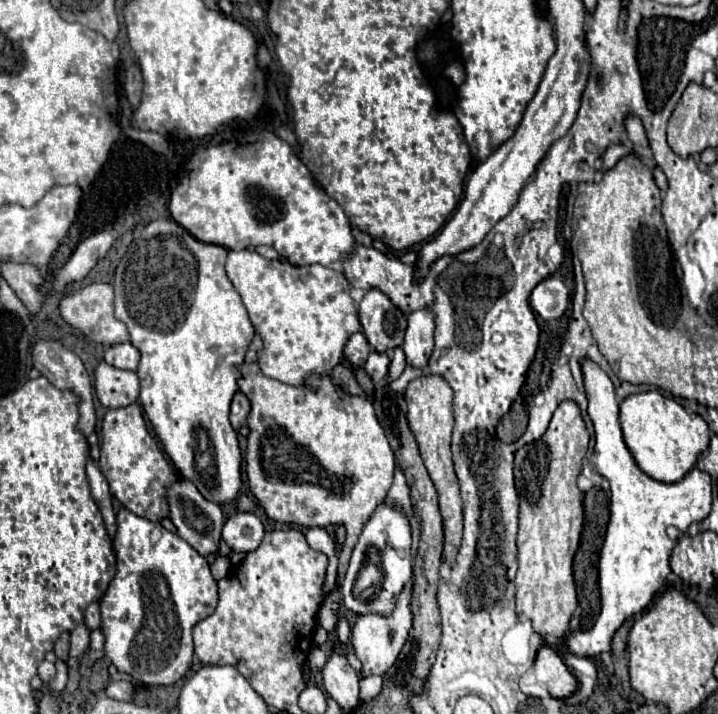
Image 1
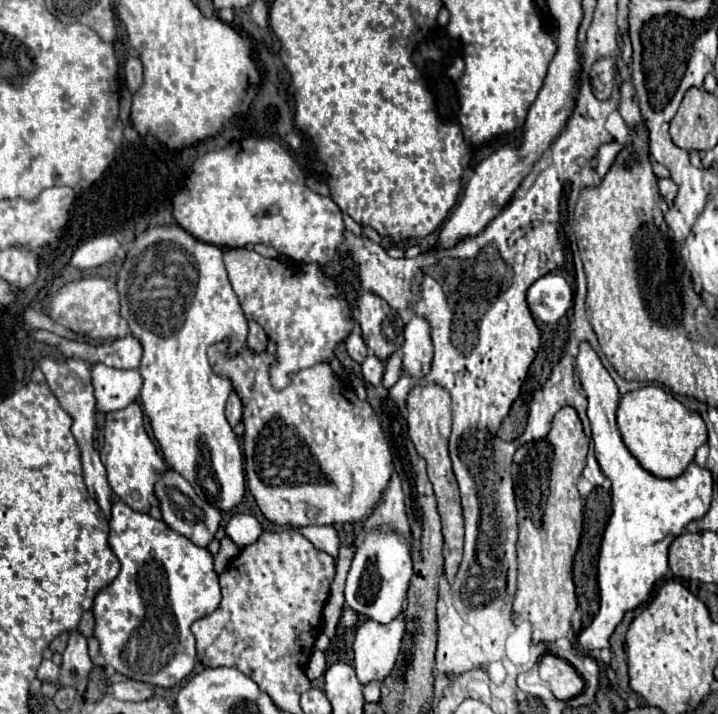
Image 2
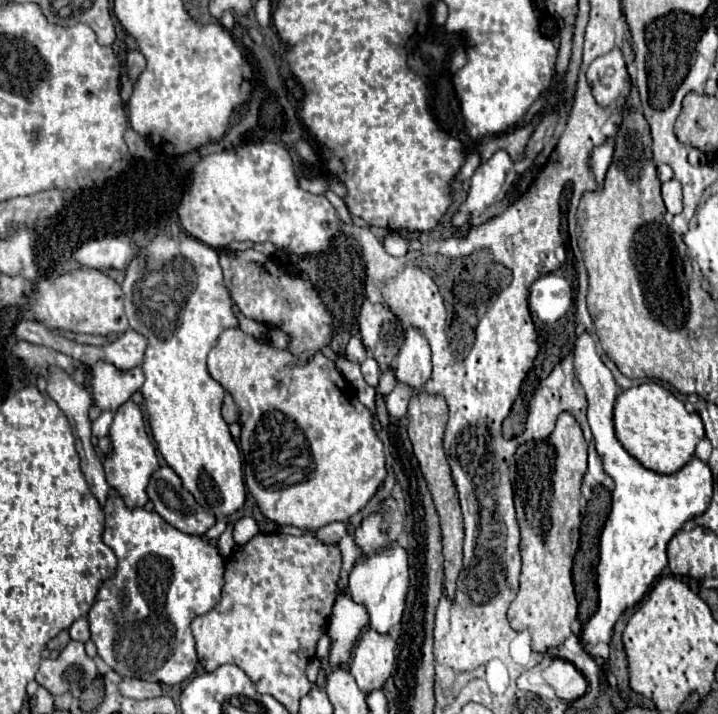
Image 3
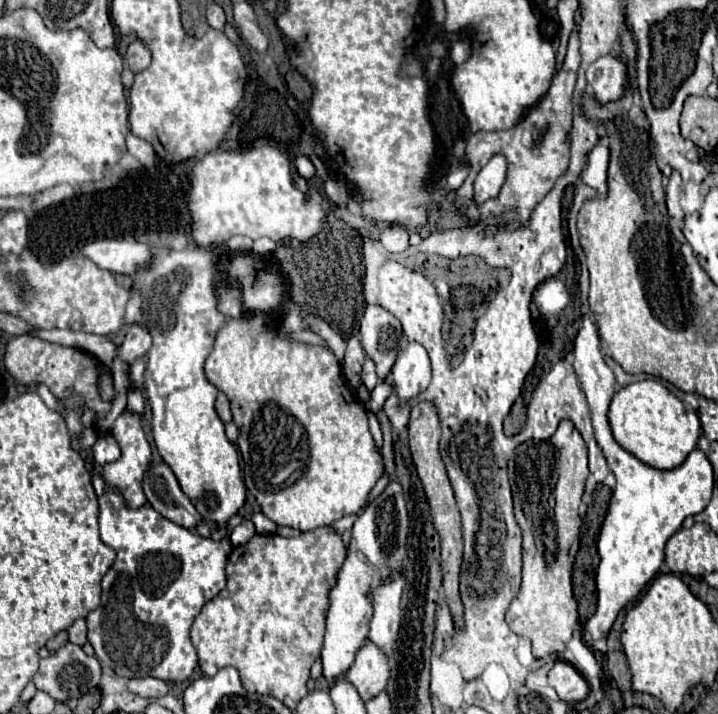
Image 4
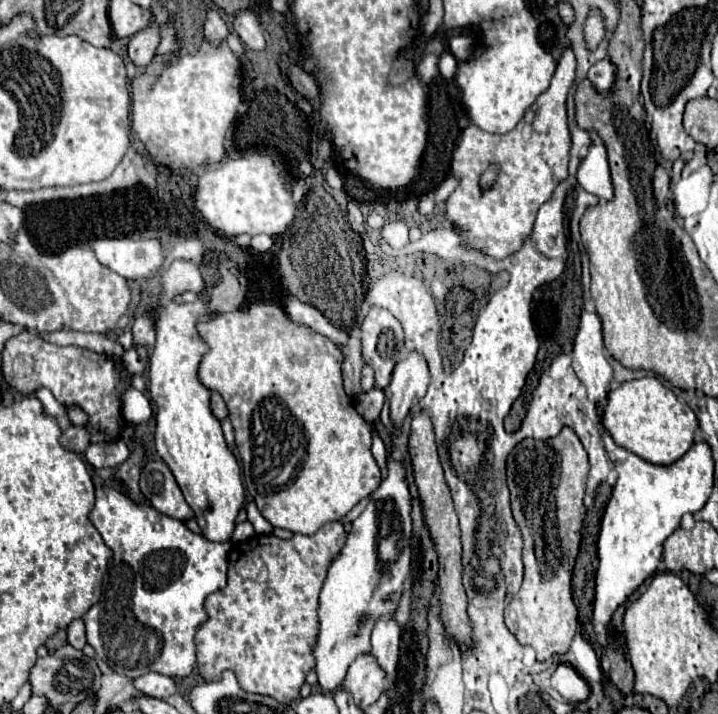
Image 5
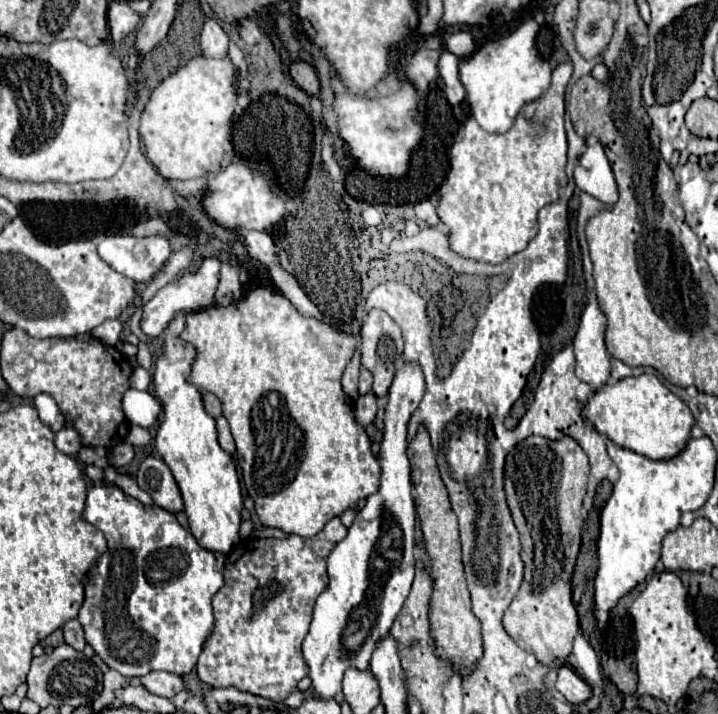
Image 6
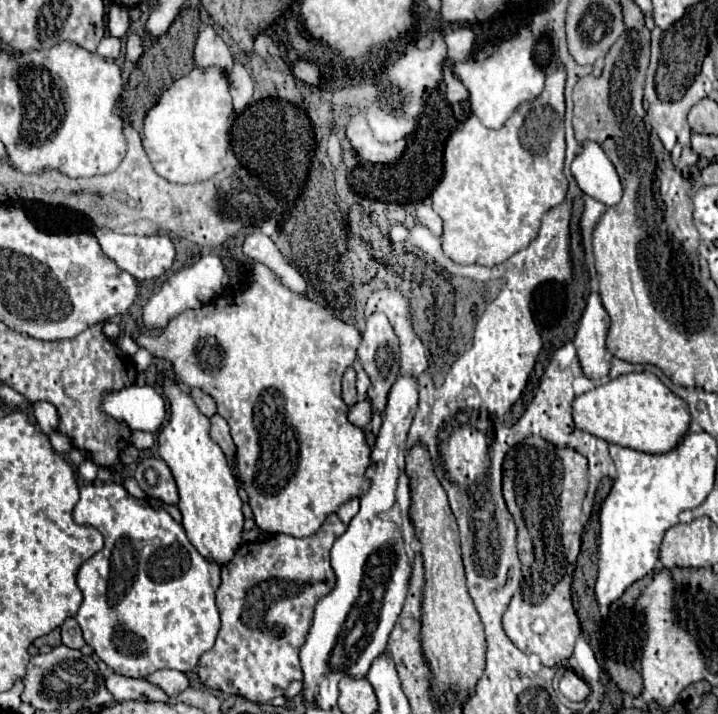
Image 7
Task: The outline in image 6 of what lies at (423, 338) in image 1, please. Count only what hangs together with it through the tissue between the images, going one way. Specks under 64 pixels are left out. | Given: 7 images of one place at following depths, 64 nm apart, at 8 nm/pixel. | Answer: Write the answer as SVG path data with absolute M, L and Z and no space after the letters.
M404 364L386 398L384 438L380 448L380 488L366 498L366 506L356 514L348 536L328 558L328 586L318 596L310 632L302 644L310 666L316 696L336 698L342 692L346 668L368 668L376 640L388 634L414 580L414 524L410 462L406 456L406 426L424 396L424 374L420 364Z

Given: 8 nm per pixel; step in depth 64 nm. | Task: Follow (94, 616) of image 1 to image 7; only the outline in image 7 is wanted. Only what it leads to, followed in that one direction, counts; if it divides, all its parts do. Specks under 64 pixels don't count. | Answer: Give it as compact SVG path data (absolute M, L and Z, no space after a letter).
M68 618L62 624L62 644L66 644L68 648L76 648L76 650L80 650L84 646L82 630L74 618Z

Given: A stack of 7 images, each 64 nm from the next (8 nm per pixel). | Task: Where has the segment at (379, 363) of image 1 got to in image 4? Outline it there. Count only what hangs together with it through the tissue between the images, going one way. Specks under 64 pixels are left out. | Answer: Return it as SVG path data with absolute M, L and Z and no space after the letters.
M366 360L364 362L364 368L362 368L362 382L366 384L368 390L372 390L376 384L378 384L378 376L376 376L376 366L372 364L372 360Z

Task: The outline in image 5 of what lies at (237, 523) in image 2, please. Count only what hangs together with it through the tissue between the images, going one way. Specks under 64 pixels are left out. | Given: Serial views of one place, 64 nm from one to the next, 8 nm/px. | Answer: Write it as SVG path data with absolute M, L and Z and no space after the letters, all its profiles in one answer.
M246 520L234 528L234 532L232 532L232 542L244 542L244 540L248 540L248 538L252 538L252 536L254 536L254 526Z

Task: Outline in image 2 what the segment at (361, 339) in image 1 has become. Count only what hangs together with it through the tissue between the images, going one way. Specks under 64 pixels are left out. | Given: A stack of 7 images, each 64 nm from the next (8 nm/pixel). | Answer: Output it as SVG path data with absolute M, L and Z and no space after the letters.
M354 330L348 338L346 338L346 352L350 354L352 360L364 360L368 356L368 348L362 340L360 330Z

